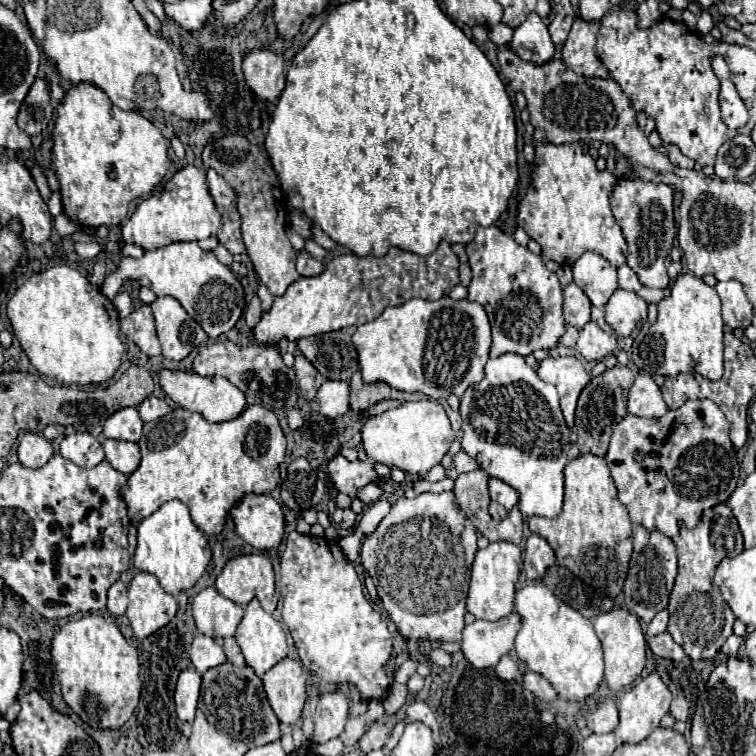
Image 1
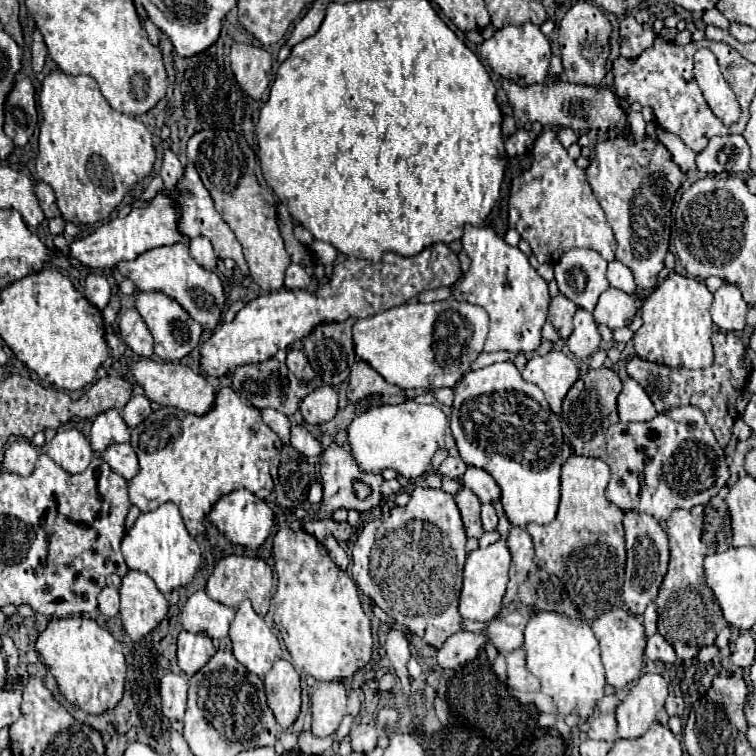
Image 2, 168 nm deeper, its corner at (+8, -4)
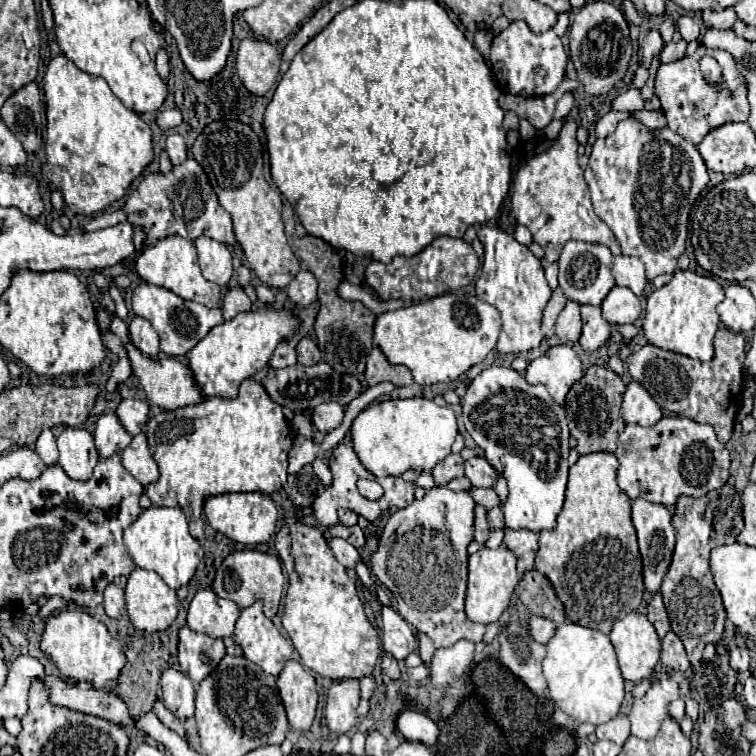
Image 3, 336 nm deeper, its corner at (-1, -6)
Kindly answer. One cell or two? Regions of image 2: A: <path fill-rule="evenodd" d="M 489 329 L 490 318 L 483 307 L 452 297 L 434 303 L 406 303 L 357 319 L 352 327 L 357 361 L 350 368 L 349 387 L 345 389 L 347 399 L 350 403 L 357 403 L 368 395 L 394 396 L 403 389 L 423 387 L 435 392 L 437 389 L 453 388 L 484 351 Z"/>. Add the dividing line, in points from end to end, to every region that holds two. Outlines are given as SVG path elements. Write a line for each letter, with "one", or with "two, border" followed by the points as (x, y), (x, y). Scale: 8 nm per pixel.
A: two, border (357, 359), (364, 359), (387, 381), (396, 384), (401, 389)

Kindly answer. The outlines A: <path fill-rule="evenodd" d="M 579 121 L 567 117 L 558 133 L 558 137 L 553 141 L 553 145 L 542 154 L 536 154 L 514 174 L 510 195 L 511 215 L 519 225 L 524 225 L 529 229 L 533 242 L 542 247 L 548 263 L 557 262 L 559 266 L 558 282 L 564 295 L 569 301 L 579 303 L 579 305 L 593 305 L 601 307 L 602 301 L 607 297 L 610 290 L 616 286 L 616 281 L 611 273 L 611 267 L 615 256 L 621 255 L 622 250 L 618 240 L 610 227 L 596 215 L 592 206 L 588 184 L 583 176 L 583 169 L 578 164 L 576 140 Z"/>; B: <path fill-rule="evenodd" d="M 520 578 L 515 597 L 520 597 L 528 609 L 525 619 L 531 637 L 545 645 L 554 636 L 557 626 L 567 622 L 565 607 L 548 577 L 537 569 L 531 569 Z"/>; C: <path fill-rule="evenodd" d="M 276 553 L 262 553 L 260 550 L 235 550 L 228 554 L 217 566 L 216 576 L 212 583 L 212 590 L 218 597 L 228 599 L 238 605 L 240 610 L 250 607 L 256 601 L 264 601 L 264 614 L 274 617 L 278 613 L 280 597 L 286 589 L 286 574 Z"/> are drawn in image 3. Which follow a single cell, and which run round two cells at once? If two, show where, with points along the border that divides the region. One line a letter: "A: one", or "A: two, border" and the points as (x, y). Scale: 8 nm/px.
A: two, border (615, 255), (604, 244), (572, 239), (561, 249), (557, 262)
B: two, border (528, 614), (531, 613), (548, 618), (556, 626)
C: one

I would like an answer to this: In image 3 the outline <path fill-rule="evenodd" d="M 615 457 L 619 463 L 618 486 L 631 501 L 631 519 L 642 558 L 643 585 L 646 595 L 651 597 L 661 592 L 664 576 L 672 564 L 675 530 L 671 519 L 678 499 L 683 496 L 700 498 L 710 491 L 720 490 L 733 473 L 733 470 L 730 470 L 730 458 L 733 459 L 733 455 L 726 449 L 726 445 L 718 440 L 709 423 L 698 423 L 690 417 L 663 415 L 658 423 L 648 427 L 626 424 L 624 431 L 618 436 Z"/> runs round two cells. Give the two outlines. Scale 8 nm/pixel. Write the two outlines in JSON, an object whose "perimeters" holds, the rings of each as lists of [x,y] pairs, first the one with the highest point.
{"perimeters":[[[[663,415],[658,423],[648,427],[626,424],[624,431],[618,436],[615,457],[619,463],[618,486],[630,501],[646,499],[651,503],[665,505],[670,512],[675,511],[680,497],[700,498],[710,491],[720,490],[733,473],[733,470],[730,470],[730,458],[733,459],[733,455],[726,449],[726,445],[718,440],[712,425],[698,423],[684,416]]],[[[635,499],[631,502],[631,519],[637,534],[637,544],[642,558],[643,585],[648,597],[661,592],[664,576],[672,564],[675,548],[672,514],[665,505],[651,503],[646,499]]]]}

